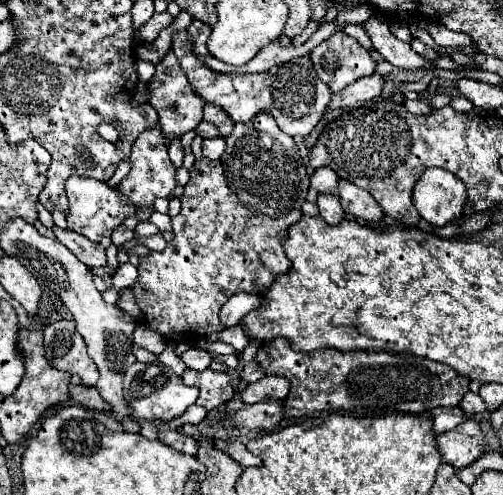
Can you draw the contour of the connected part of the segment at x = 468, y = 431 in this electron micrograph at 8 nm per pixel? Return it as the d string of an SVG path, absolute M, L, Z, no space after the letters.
M465 419L455 429L437 435L437 449L455 469L471 465L485 451L485 433L475 419Z

